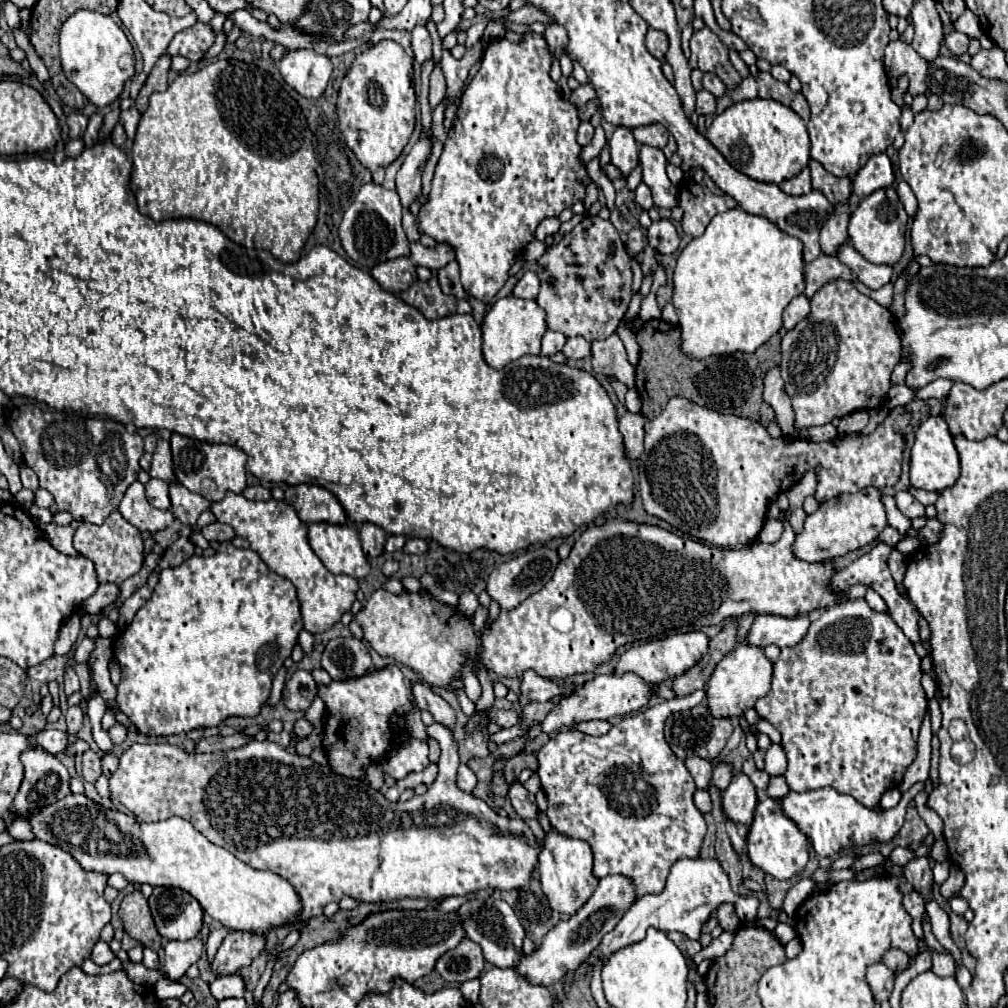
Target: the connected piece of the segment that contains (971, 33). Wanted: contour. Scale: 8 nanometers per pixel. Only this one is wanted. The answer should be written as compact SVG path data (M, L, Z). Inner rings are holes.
M965 8L965 12L953 22L953 26L955 26L959 32L967 34L969 38L981 38L981 36L983 36L983 32L981 32L981 28L979 28L979 20L977 20L977 16L975 16L969 8Z

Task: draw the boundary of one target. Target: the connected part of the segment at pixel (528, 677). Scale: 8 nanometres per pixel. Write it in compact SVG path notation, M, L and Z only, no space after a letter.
M525 670L521 674L521 694L529 700L547 702L555 694L567 694L571 690L573 690L573 686L559 686L555 680L547 680L547 678L535 674L533 670Z

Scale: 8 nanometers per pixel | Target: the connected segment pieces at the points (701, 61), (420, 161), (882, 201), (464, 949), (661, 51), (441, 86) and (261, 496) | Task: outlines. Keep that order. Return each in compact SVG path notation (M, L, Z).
M703 28L693 34L691 54L697 56L697 66L701 72L717 74L729 90L737 88L741 84L741 76L733 68L733 64L727 56L727 46L709 28Z
M421 136L421 140L415 144L415 148L407 154L403 166L399 168L395 182L397 182L397 194L401 198L401 206L407 210L411 202L421 194L421 174L425 168L425 162L431 154L431 140Z
M893 186L875 190L867 198L863 198L855 210L851 212L849 220L849 240L853 248L873 264L897 264L903 248L905 248L905 230L907 230L907 214L905 208L895 192Z
M463 938L457 948L445 952L437 960L435 970L439 972L439 976L445 982L461 984L461 982L477 978L479 972L483 970L483 964L485 964L485 958L483 958L483 952L481 952L479 944Z
M649 28L647 38L645 38L645 46L647 46L647 50L649 50L655 58L663 60L663 58L665 58L665 52L667 52L667 48L669 48L669 38L667 38L665 32Z
M435 68L431 72L431 78L429 78L429 104L431 104L431 110L437 108L437 104L445 98L445 76L441 72L441 68Z
M249 486L249 488L243 490L243 496L247 500L269 500L271 498L271 492L265 486Z

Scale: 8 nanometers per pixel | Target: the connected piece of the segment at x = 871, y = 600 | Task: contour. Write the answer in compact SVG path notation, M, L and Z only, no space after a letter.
M869 590L869 592L865 594L865 600L867 600L867 604L869 604L873 610L877 610L877 612L889 612L885 600L883 600L875 590Z

